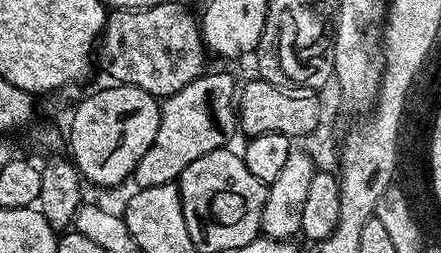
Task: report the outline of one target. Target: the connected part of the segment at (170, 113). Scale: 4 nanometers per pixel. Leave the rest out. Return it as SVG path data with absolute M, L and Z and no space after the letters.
M206 72L191 84L187 84L187 88L179 88L179 92L164 99L160 103L159 132L155 132L155 140L151 140L151 148L147 148L147 152L140 158L139 164L135 164L131 179L132 185L135 184L134 187L137 190L142 190L143 188L155 188L159 184L177 182L181 177L183 168L187 168L187 164L199 160L199 156L207 156L207 152L215 152L228 147L233 133L236 135L239 130L235 105L238 94L238 83L233 83L231 75Z

